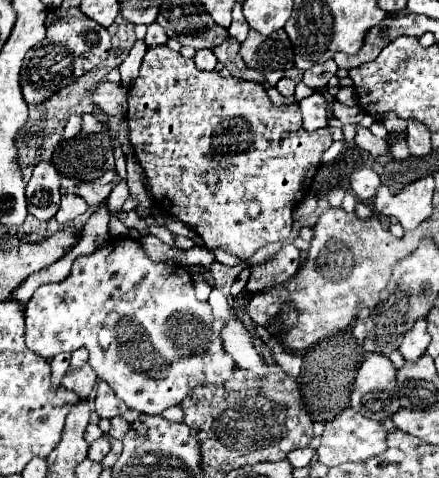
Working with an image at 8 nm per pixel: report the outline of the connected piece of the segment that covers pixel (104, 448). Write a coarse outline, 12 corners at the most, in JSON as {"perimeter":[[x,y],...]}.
{"perimeter":[[108,436],[98,438],[90,446],[88,458],[102,462],[110,452]]}

